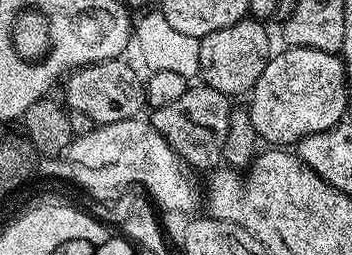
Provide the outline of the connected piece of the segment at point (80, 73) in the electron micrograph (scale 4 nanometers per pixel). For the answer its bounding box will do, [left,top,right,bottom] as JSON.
[62,57,145,125]

